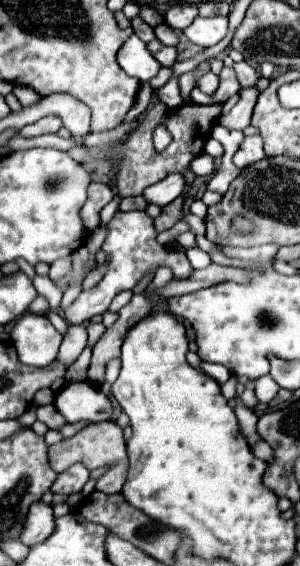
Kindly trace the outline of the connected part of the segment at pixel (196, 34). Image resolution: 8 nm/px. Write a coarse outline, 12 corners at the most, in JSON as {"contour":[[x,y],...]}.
{"contour":[[195,18],[185,36],[203,48],[227,34],[227,18]]}

